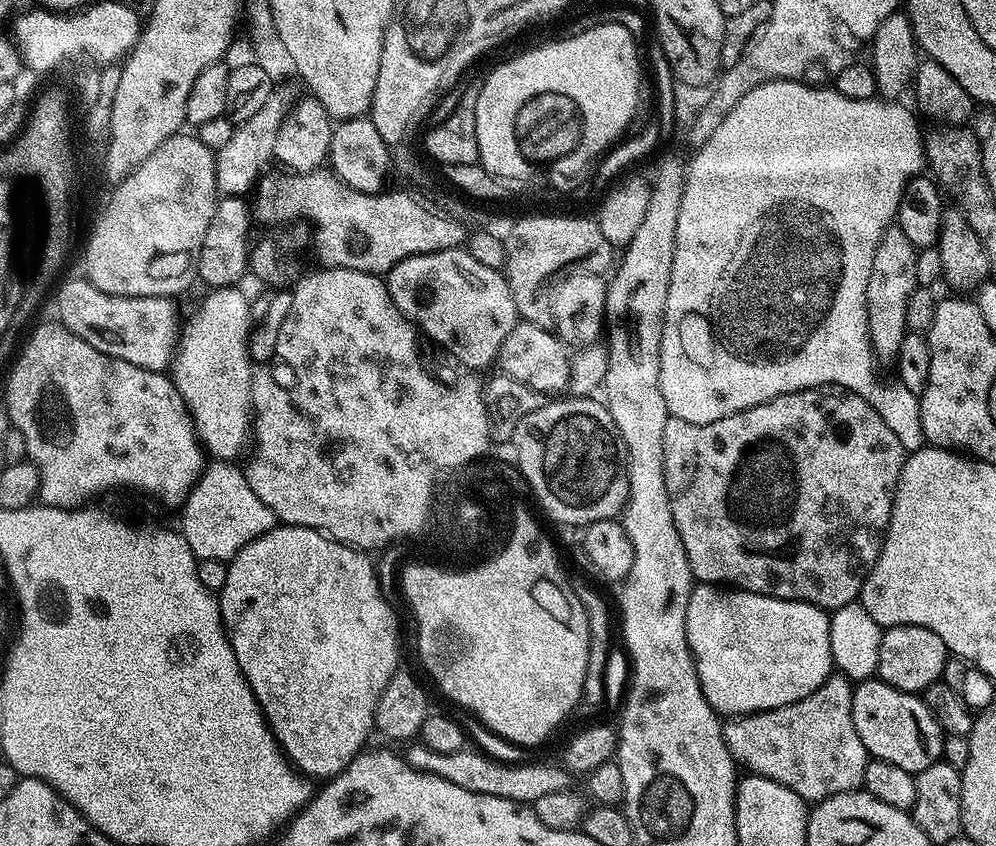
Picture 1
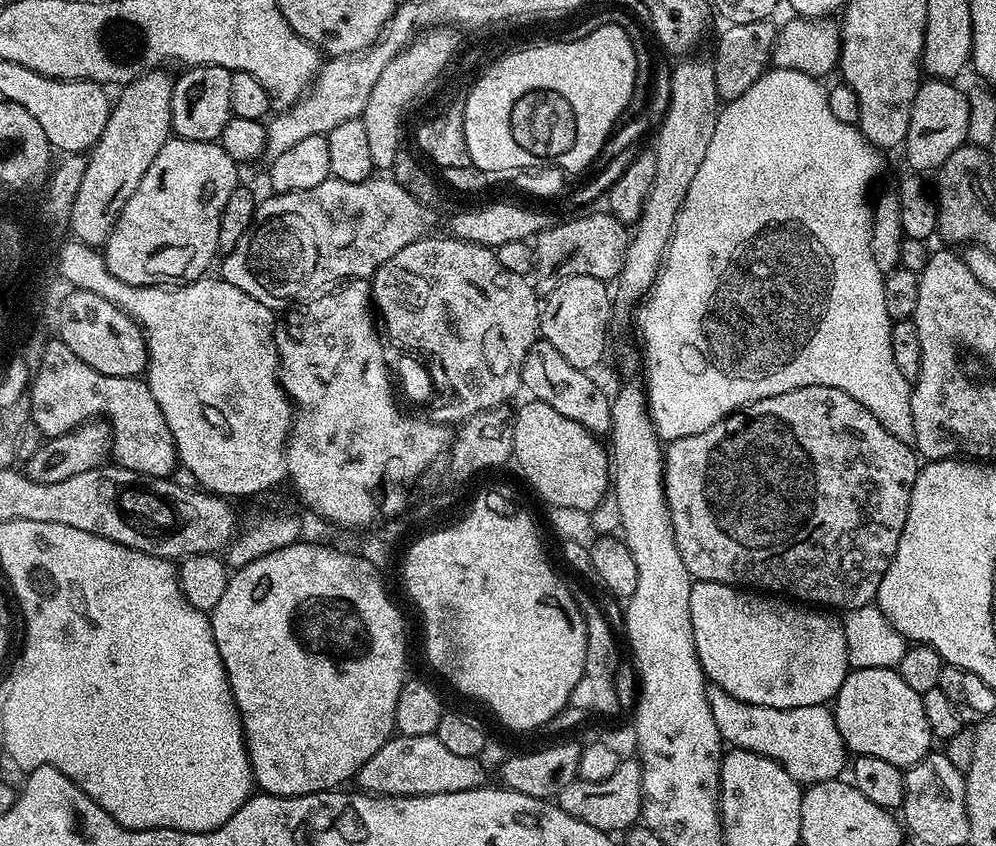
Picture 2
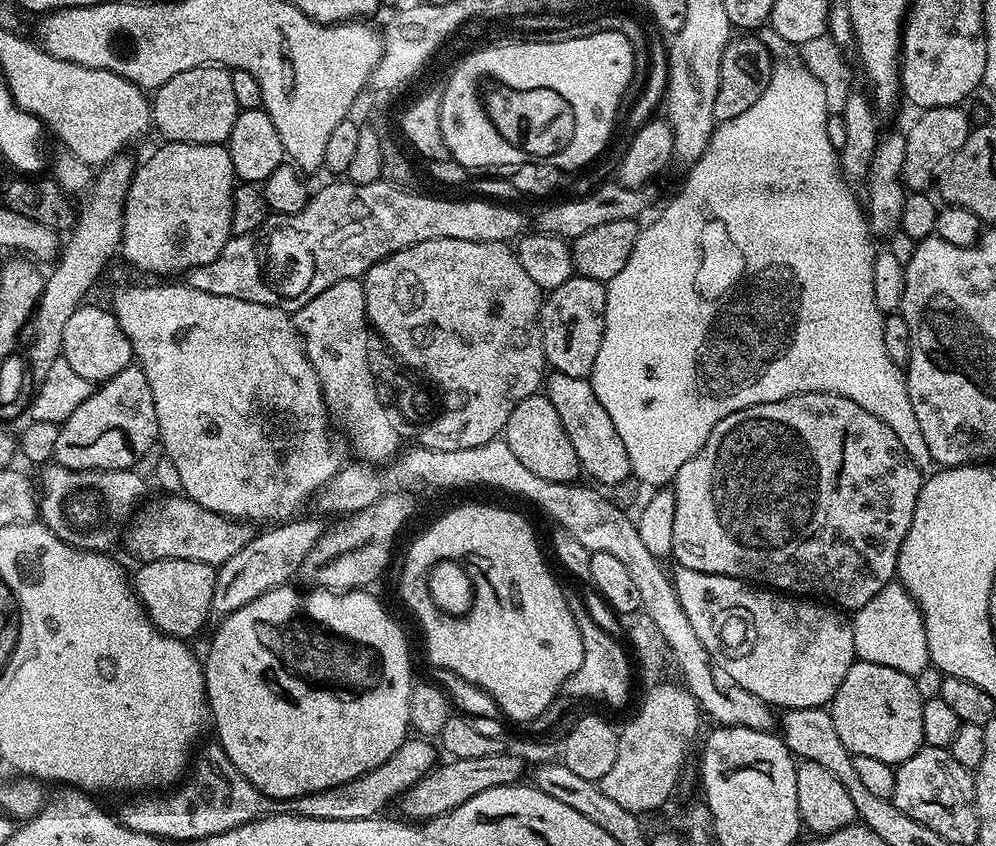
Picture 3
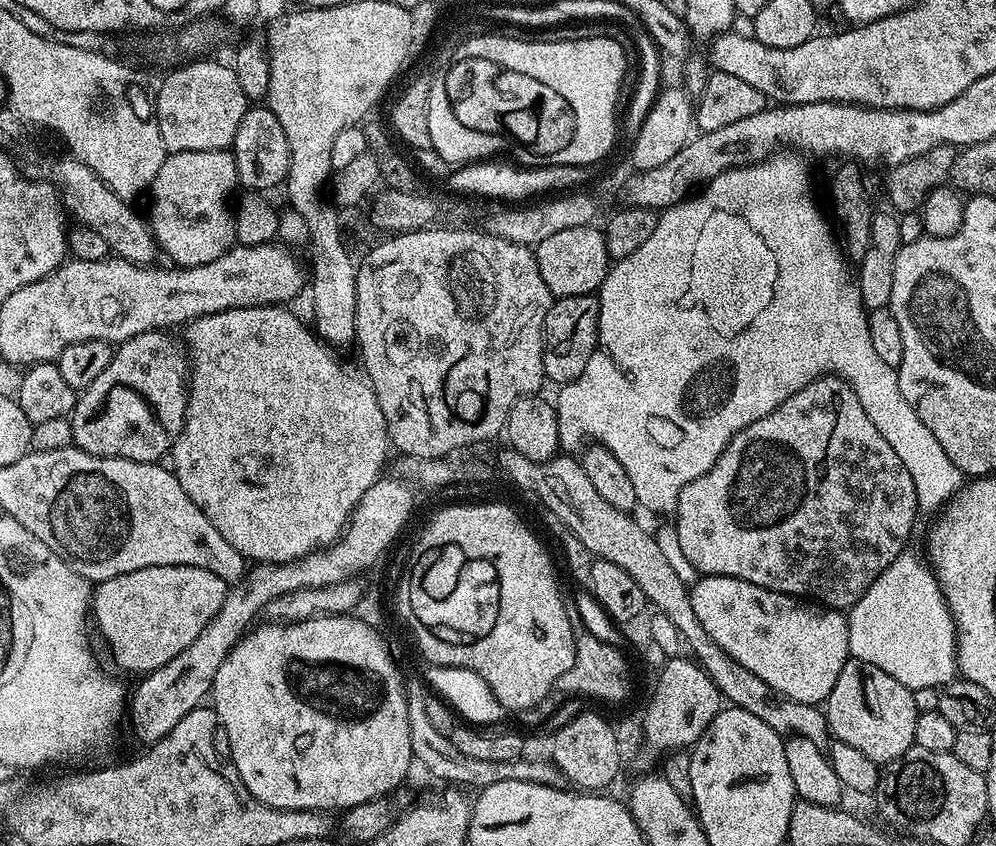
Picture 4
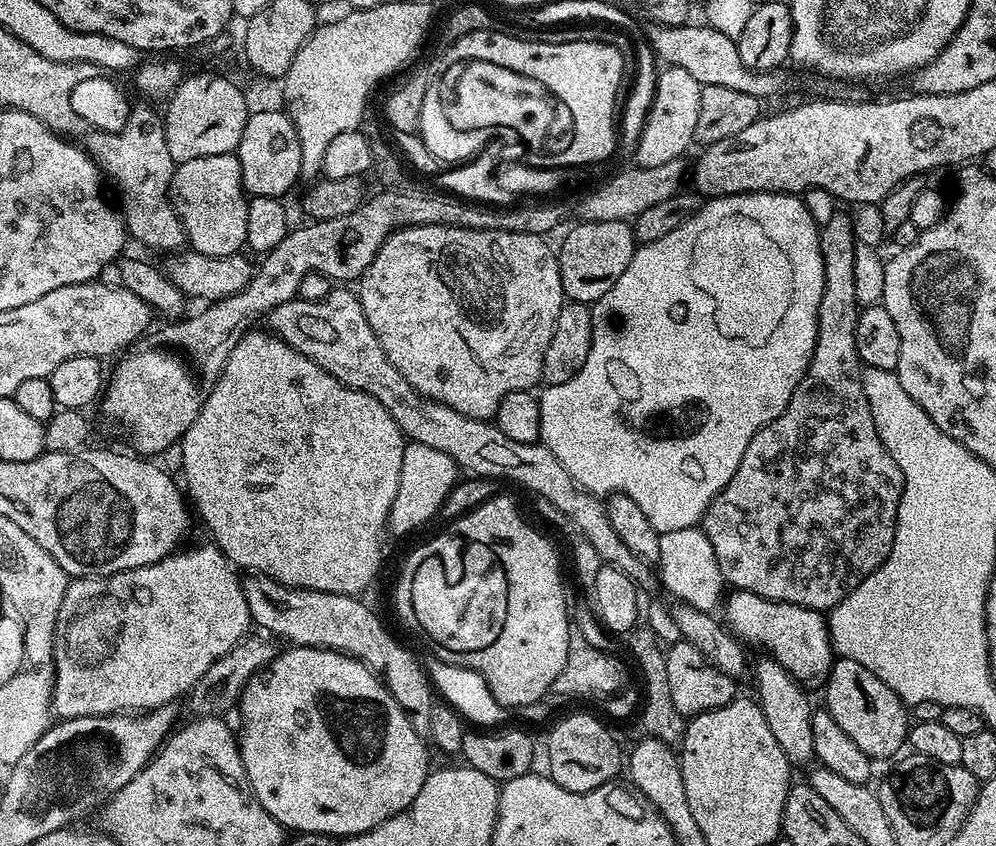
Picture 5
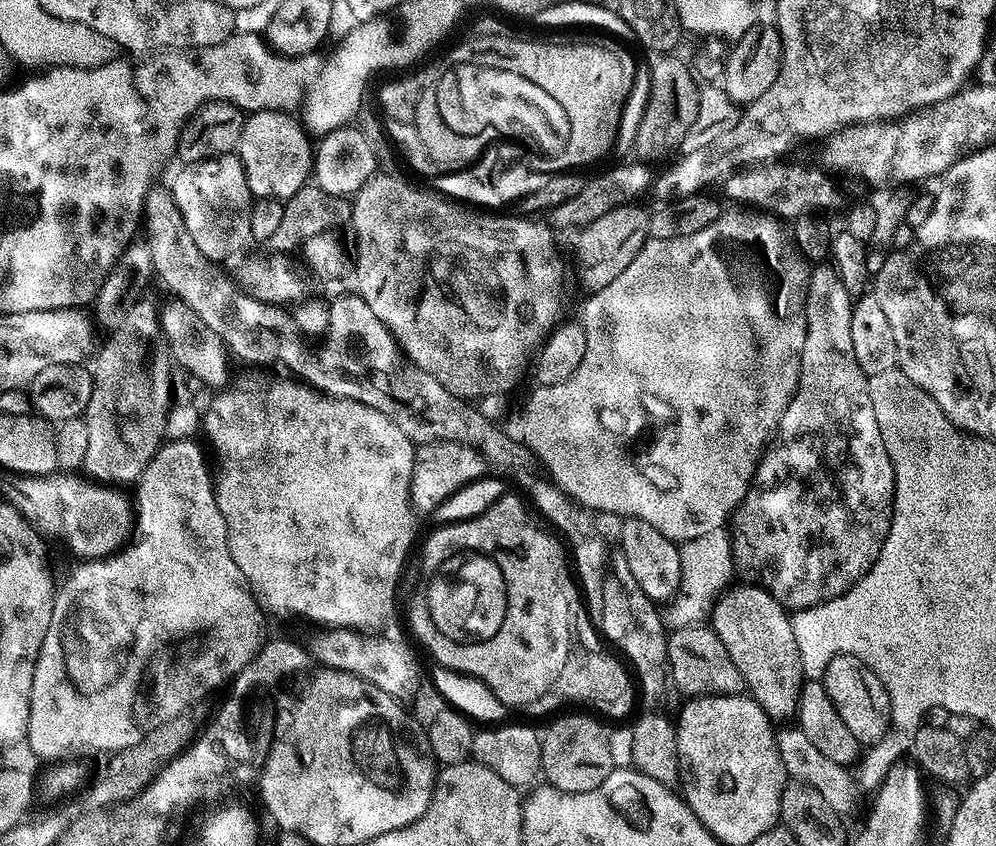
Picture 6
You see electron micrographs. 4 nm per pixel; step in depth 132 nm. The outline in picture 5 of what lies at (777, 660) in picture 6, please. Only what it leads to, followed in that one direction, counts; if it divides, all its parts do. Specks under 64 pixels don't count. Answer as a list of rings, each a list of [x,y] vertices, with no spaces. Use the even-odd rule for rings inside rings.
[[[763,658],[764,660],[755,661],[754,672],[756,668],[756,693],[755,699],[760,705],[760,709],[764,712],[766,718],[766,726],[770,726],[770,734],[774,734],[774,738],[778,742],[778,746],[782,746],[782,754],[786,754],[789,765],[796,764],[811,765],[814,760],[814,732],[812,730],[812,714],[814,705],[808,701],[808,696],[803,692],[803,688],[799,681],[788,672],[777,660],[771,658]]]

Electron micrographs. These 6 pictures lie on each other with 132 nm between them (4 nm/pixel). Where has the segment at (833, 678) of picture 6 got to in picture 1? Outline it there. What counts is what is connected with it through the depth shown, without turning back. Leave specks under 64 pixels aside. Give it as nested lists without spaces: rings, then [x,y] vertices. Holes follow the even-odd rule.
[[[869,678],[853,687],[852,717],[854,730],[858,730],[858,738],[862,738],[869,757],[894,762],[894,766],[902,766],[902,770],[913,774],[926,770],[926,766],[943,757],[945,733],[941,732],[923,699],[898,690],[885,680]]]

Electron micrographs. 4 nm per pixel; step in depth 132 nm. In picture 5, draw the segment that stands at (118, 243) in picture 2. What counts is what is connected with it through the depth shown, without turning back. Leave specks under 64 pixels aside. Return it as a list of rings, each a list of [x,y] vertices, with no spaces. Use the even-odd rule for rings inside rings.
[[[227,152],[226,154],[214,154],[210,158],[190,158],[190,162],[182,162],[176,166],[176,175],[172,178],[172,195],[176,205],[176,211],[180,214],[180,221],[184,224],[184,235],[187,243],[195,251],[206,254],[207,256],[235,256],[245,247],[246,238],[246,210],[248,209],[249,197],[244,191],[242,182],[242,170],[240,169],[240,160],[235,154]]]

